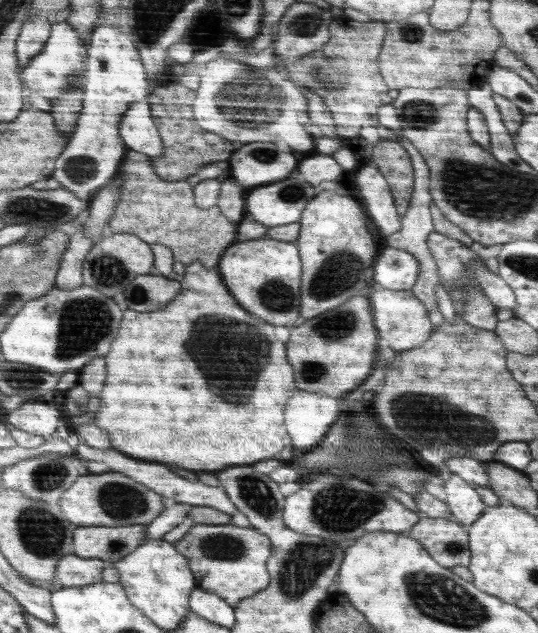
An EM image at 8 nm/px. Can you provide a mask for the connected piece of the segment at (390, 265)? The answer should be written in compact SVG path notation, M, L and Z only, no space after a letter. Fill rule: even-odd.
M388 246L376 261L373 282L376 289L409 291L418 271L418 261L409 252Z

